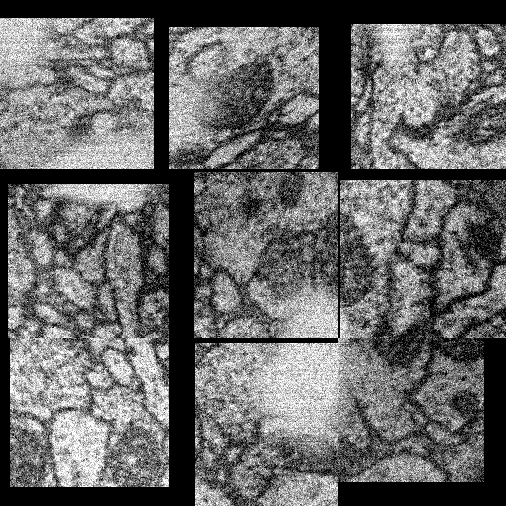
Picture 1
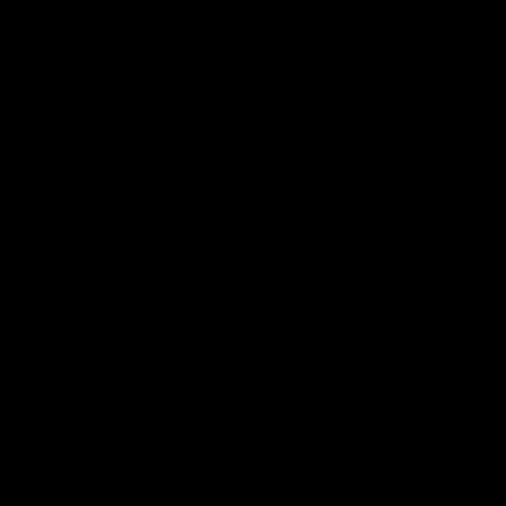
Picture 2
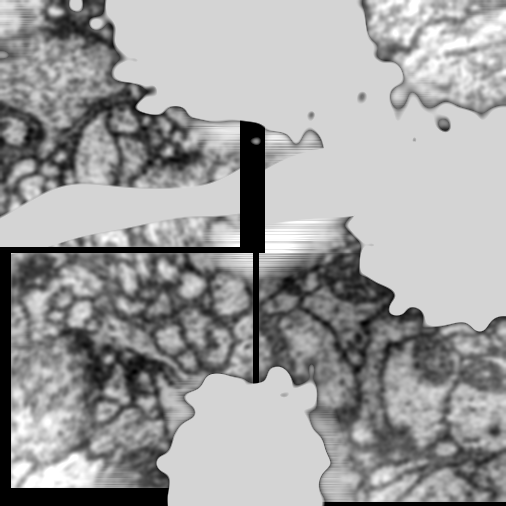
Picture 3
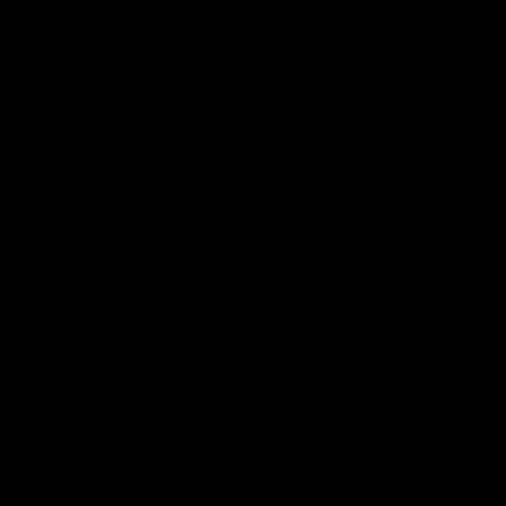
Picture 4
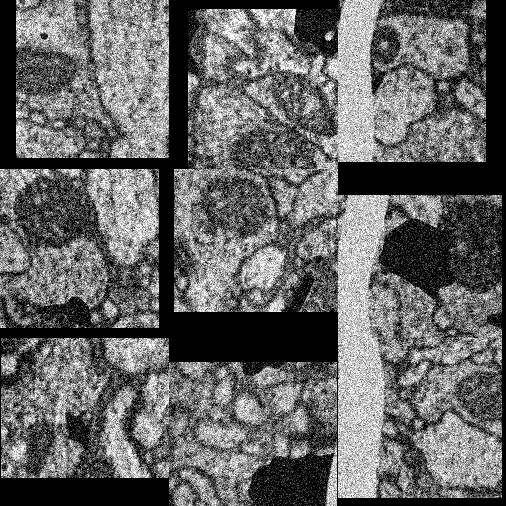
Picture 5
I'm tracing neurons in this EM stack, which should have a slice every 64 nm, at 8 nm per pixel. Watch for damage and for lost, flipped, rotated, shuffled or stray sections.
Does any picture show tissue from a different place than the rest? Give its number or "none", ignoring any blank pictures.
none

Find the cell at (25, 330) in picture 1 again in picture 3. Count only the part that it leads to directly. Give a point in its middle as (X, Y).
(64, 299)

